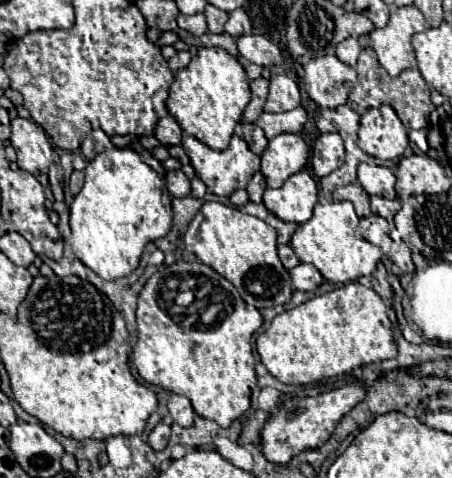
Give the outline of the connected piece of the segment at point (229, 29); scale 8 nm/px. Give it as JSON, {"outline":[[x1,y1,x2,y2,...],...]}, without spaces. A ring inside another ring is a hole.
{"outline":[[238,8,238,10,234,10,234,12,228,14,228,22,224,26,224,32,226,34,238,38,242,34,250,34,250,30,252,30,250,18,248,18,248,14,242,8]]}

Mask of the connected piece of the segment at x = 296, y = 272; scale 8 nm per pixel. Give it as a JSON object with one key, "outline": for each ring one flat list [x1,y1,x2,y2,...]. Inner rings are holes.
{"outline":[[298,264,290,270,292,284,296,290,316,290,322,284,322,274,312,264]]}

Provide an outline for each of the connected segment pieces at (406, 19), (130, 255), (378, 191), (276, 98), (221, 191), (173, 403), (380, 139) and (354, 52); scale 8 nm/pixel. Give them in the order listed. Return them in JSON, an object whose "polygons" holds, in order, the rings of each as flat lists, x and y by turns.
{"polygons":[[[402,6,392,10,386,28,370,32,370,42,378,54,378,62,390,76,398,76,406,68,416,68,416,56,410,40,424,28,422,12,414,6]],[[106,148,88,162,84,172,84,186,70,204,70,246,76,258,100,278,128,276,136,270,146,242,166,236,172,226,172,196,166,190,164,172,146,164,132,148]],[[360,164,358,166,358,182,370,196,384,196,384,198,396,198,394,192,394,174,386,166,376,164]],[[274,74,270,78,270,94,266,100,266,112,286,112,300,106,298,84,286,74]],[[194,136,182,138,182,146,190,158,192,168,196,170,196,176,208,186,208,192,216,194,216,196,230,196,234,190,246,188,252,174,256,174,260,170,260,156,250,152,250,148,246,146,246,142,240,136,232,136,228,148,222,152,208,148,200,140,196,140]],[[170,394,168,398,168,412,172,416,172,420,180,426,190,426,194,422,194,410,188,398,180,396,180,394]],[[388,104,368,108,368,112,362,114,358,146,380,160,394,160,404,154,408,148,408,134]],[[348,38,348,40,340,42,338,48,336,48,336,56,348,66,356,66,358,54,360,54,360,44,358,44,356,38]]]}

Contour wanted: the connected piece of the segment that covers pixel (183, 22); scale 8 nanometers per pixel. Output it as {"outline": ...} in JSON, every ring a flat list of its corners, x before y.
{"outline":[[180,14,178,16,178,26,182,30,188,30,190,34,194,36,202,36,208,28,206,28,206,16,204,14,194,14,194,16,186,16,186,14]]}

